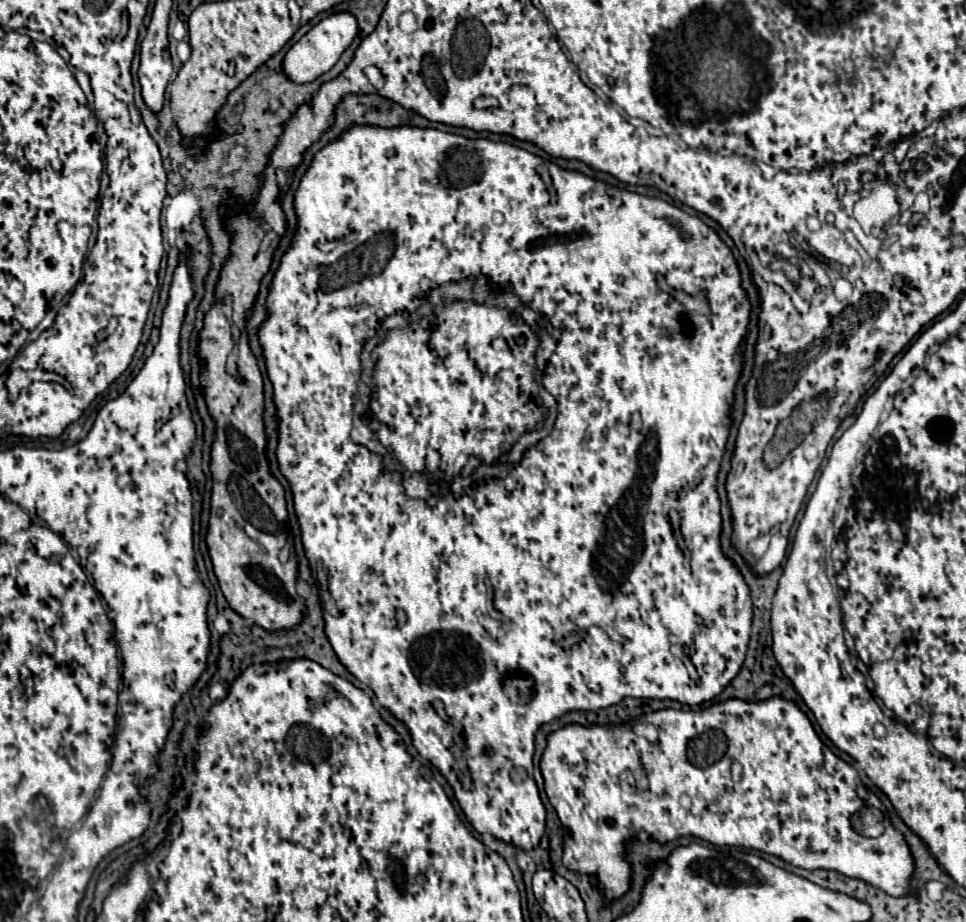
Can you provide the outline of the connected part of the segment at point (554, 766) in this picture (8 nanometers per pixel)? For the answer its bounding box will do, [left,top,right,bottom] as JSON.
[540,695,918,901]

